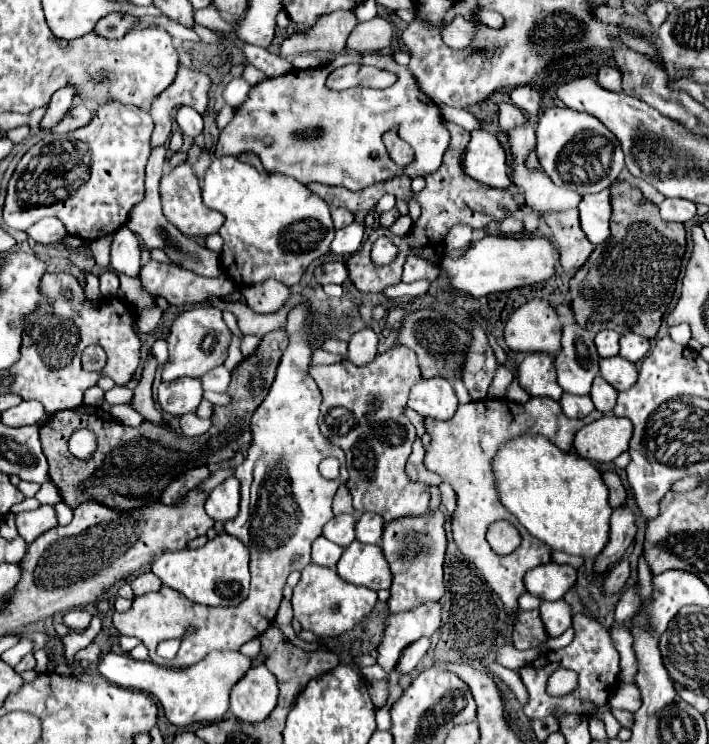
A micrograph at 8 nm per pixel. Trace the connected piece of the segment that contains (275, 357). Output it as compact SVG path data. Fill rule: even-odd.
M273 330L263 336L257 352L245 358L233 370L233 378L229 384L229 394L233 396L233 400L229 406L213 408L213 426L203 436L185 438L185 436L179 436L175 430L167 428L167 424L165 426L153 424L153 422L163 422L161 412L155 408L155 402L151 396L151 384L158 368L157 360L149 359L155 358L154 354L145 361L139 384L135 386L135 396L131 400L133 408L151 422L143 420L139 428L131 428L117 422L103 408L85 406L85 404L73 410L57 412L41 428L41 444L45 448L43 454L47 456L47 462L49 462L49 478L57 486L63 502L71 510L75 510L79 504L95 500L107 508L125 512L125 510L135 510L135 508L143 508L147 504L159 502L159 498L163 496L161 500L165 506L177 506L187 496L187 492L191 492L195 486L199 486L203 480L211 476L207 468L199 468L199 466L221 464L225 460L231 460L235 452L251 444L251 438L253 438L251 416L259 408L259 404L265 400L273 384L275 370L279 366L285 346L287 346L285 330ZM79 428L87 428L97 436L97 450L87 460L79 460L71 456L67 448L71 434ZM191 468L199 468L199 470L191 470Z

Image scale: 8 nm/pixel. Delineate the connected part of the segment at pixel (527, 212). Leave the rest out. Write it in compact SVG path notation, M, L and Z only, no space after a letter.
M529 207L516 212L513 216L520 216L524 230L527 230L527 232L535 232L537 230L537 226L539 226L540 217Z

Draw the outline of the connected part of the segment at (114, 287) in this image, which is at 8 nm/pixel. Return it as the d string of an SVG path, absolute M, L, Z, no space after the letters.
M107 270L99 276L99 288L101 288L101 294L103 296L115 296L117 290L119 290L119 278L115 272Z

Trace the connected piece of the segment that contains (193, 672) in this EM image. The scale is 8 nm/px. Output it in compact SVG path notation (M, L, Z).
M231 650L211 652L201 662L197 662L189 668L183 668L183 670L163 668L163 666L153 664L153 662L139 662L127 654L107 654L99 662L99 672L109 682L119 684L123 688L137 688L145 694L157 696L161 706L163 706L165 718L177 728L187 728L193 722L217 722L217 720L221 720L229 708L231 686L249 668L251 668L251 658L243 656L241 652L231 652Z

